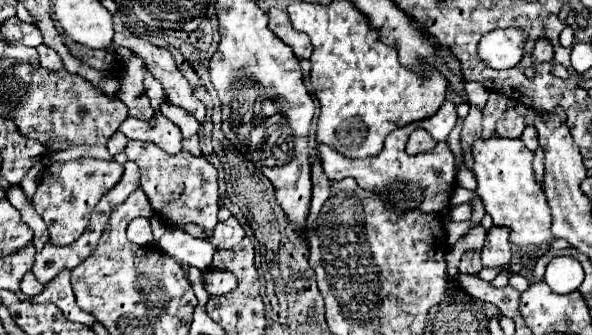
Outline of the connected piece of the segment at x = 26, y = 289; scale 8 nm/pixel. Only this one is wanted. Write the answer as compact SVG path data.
M28 272L28 274L24 274L24 278L20 282L20 290L24 294L28 294L28 296L36 296L36 294L40 294L44 290L44 284L38 284L38 280L34 280L30 276L30 272Z

